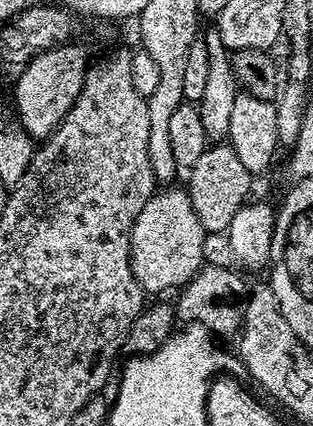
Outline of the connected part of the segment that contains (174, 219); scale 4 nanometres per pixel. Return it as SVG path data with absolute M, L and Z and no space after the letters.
M174 187L170 191L157 190L142 205L142 213L132 222L130 233L130 265L132 277L145 293L183 288L205 266L202 241L206 232L199 223L187 190Z

